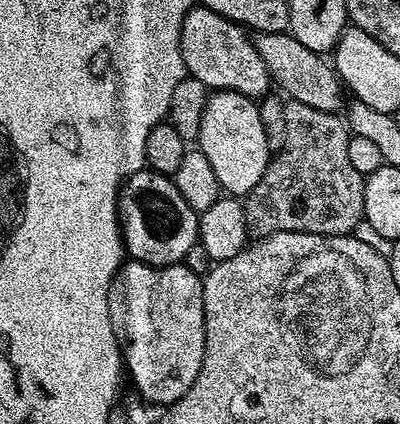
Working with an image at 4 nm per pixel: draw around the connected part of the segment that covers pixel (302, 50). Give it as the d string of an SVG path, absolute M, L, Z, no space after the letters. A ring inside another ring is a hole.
M288 31L259 32L252 37L252 42L269 71L272 83L276 87L278 84L289 100L303 102L303 106L315 106L315 110L324 112L337 114L342 111L343 85L332 63L322 53L307 50L307 46L303 46L303 42L299 42Z

